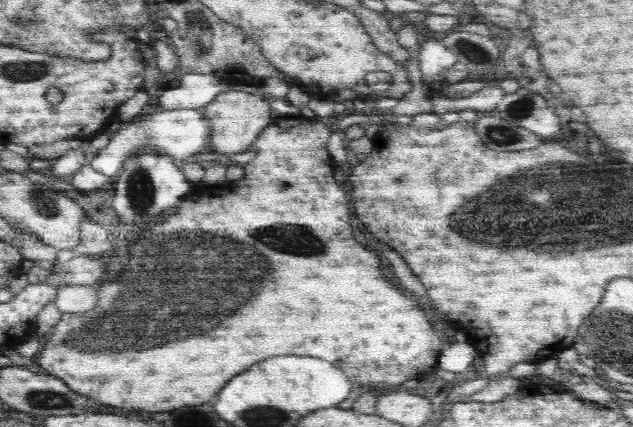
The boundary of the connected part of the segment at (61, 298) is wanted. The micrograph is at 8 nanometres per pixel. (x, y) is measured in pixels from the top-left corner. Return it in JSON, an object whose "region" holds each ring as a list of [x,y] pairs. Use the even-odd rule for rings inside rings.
{"region":[[[65,286],[56,296],[55,305],[61,313],[86,313],[98,303],[98,291],[88,286]]]}

